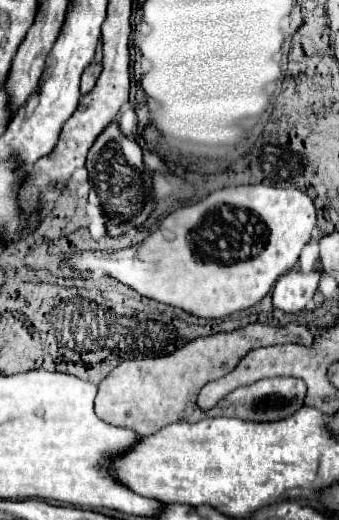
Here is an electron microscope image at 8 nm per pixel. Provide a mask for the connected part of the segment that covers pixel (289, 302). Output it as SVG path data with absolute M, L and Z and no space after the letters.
M294 269L294 271L282 275L272 291L274 307L284 313L298 313L298 311L306 309L316 293L318 281L320 281L318 271L302 275Z

